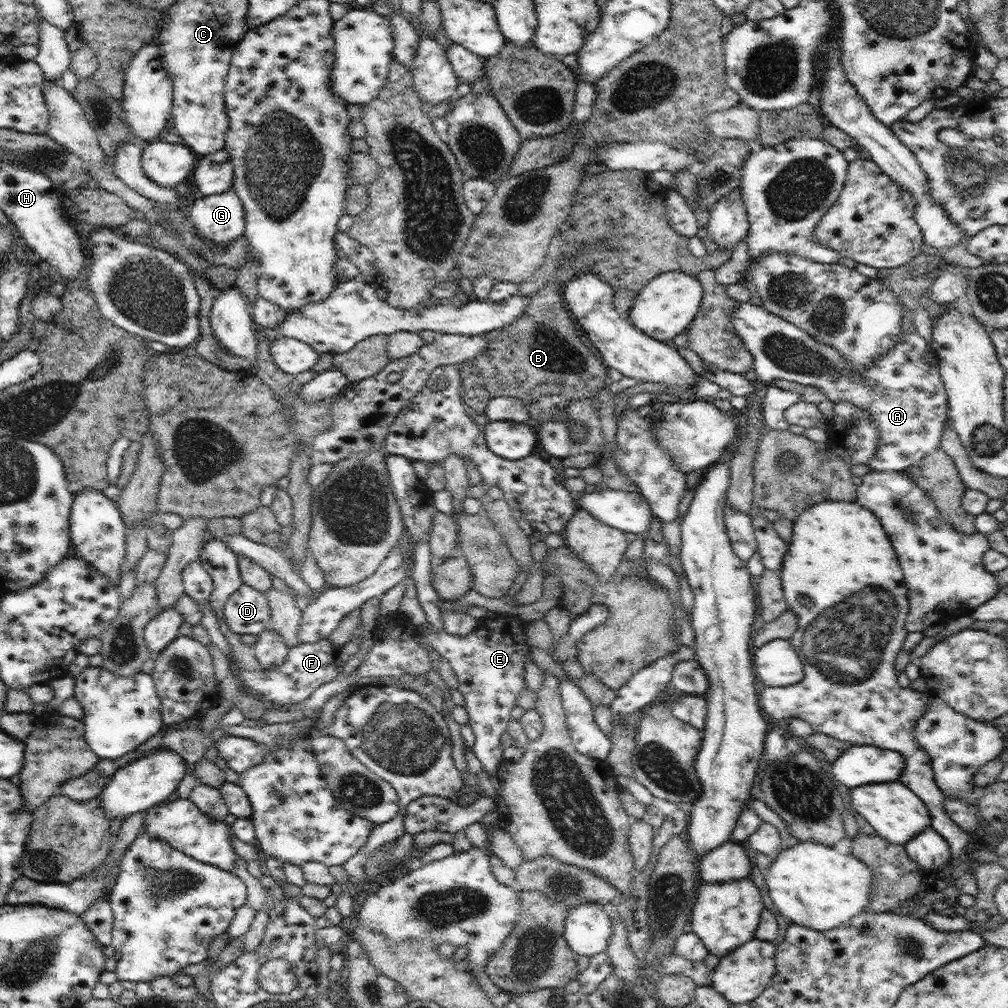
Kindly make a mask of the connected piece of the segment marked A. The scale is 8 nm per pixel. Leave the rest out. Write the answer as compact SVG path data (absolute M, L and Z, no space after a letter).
M742 303L732 313L730 319L736 333L752 353L751 376L761 387L768 385L774 379L790 380L802 387L816 386L826 394L830 402L850 402L874 420L880 435L878 435L876 453L867 464L872 471L904 472L908 468L915 468L924 457L933 454L934 450L941 446L940 440L944 436L944 430L948 428L948 424L951 424L948 416L947 392L931 344L928 344L918 331L902 330L898 343L890 351L873 359L869 366L853 366L836 347L818 341L800 327L788 322L788 319L772 314L763 307Z

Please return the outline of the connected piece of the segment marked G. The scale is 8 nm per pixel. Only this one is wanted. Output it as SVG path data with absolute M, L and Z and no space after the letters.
M234 189L220 194L198 196L193 206L187 208L187 216L190 218L197 234L212 246L226 248L234 240L243 236L245 232L245 212L240 197Z

